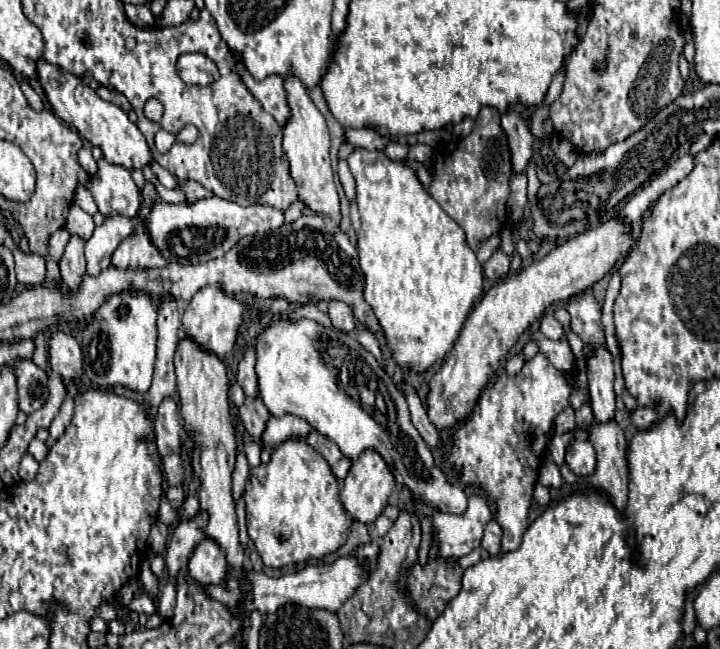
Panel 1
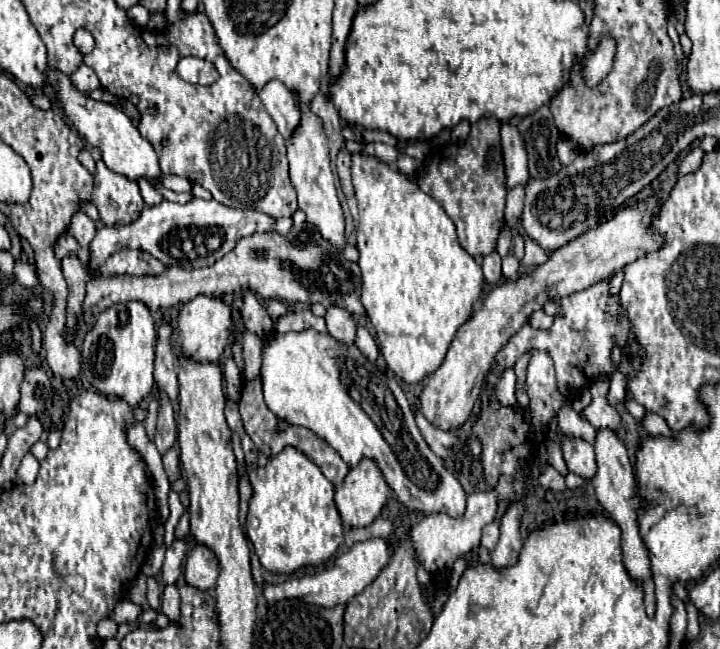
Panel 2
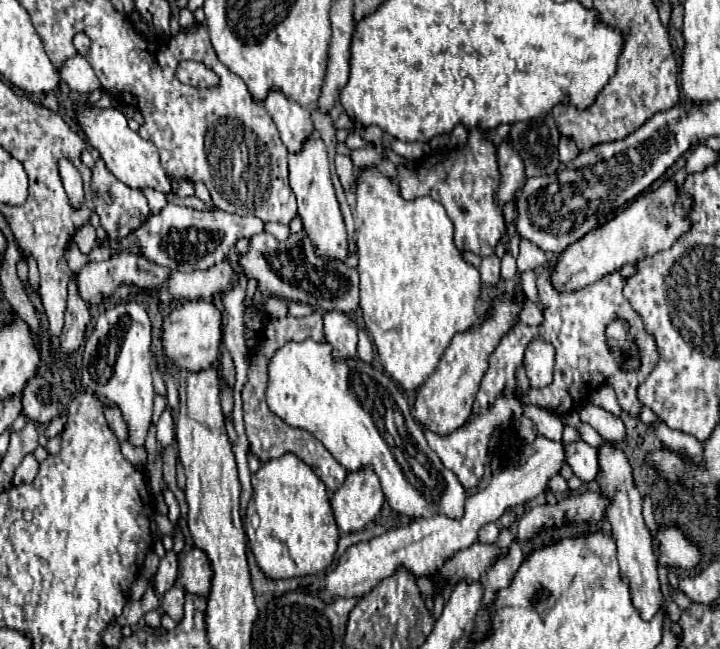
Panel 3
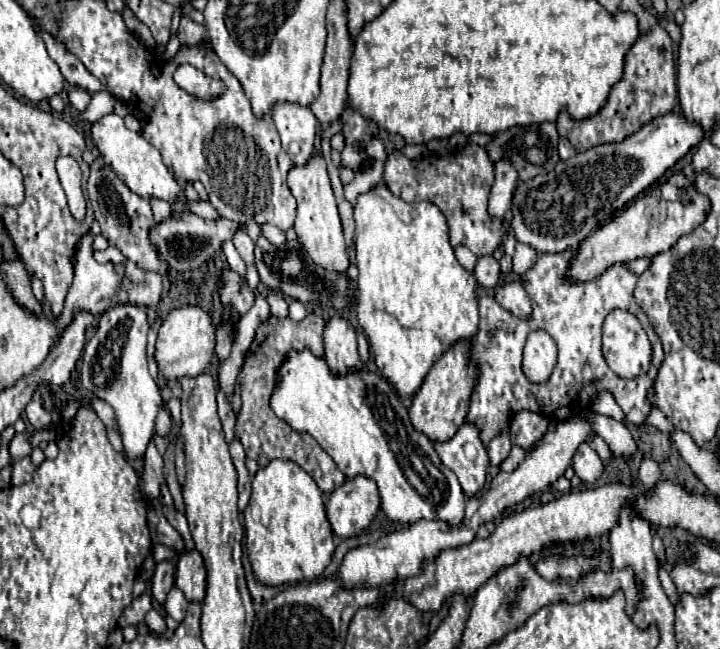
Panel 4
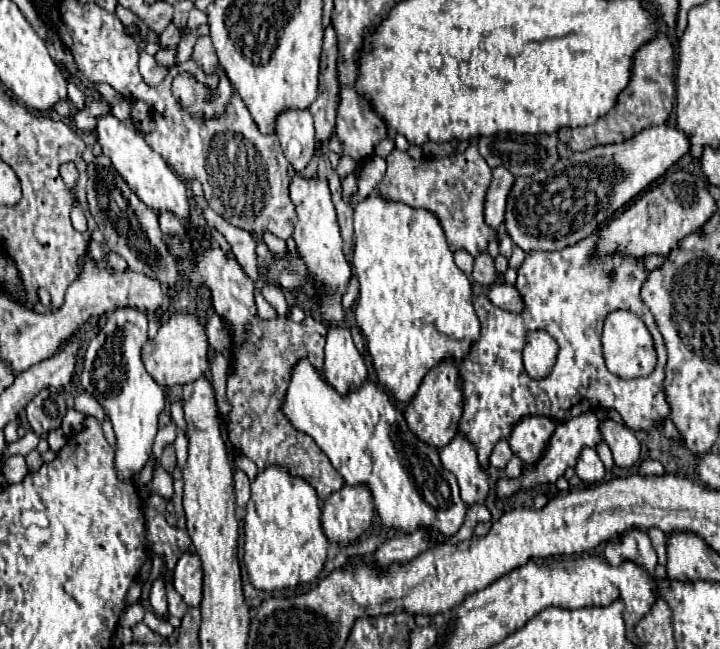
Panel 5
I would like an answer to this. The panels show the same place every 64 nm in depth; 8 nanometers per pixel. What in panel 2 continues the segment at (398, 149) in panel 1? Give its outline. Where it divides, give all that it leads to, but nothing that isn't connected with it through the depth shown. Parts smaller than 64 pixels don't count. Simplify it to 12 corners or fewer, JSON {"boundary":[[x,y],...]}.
{"boundary":[[368,142],[362,150],[386,164],[394,164],[400,152],[396,146]]}

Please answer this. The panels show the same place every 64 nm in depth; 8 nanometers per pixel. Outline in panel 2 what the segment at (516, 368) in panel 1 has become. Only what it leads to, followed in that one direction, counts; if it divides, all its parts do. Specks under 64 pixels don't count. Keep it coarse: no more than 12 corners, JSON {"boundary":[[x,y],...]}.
{"boundary":[[504,372],[496,386],[496,400],[500,406],[518,408],[514,388],[516,376]]}

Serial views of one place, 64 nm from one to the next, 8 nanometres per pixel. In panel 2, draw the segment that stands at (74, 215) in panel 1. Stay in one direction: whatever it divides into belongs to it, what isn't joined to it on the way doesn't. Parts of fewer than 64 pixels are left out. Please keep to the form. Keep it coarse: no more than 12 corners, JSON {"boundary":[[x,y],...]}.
{"boundary":[[84,212],[72,218],[68,232],[88,248],[97,229]]}

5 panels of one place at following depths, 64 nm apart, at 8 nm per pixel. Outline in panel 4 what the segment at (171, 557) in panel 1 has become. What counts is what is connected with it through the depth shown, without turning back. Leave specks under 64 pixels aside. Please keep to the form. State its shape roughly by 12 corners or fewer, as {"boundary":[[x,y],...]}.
{"boundary":[[170,560],[156,566],[152,578],[152,600],[164,606],[174,586],[174,564]]}

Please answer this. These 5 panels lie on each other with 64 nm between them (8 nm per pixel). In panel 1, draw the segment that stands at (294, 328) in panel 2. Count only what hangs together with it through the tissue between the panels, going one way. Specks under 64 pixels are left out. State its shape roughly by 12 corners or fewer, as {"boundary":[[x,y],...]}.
{"boundary":[[316,304],[298,306],[288,320],[298,322],[302,318],[314,320],[326,329],[332,323]]}

